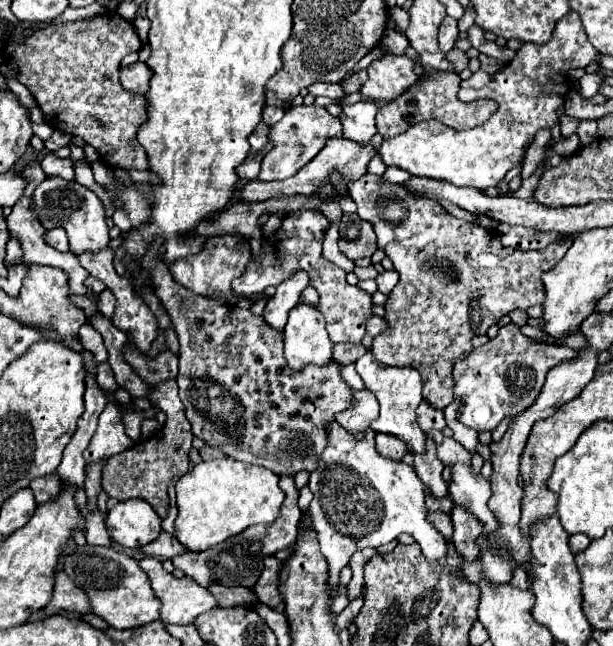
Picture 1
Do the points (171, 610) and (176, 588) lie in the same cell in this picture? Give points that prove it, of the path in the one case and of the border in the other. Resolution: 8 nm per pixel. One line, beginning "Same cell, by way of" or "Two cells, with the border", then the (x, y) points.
Same cell, by way of (181, 601)

